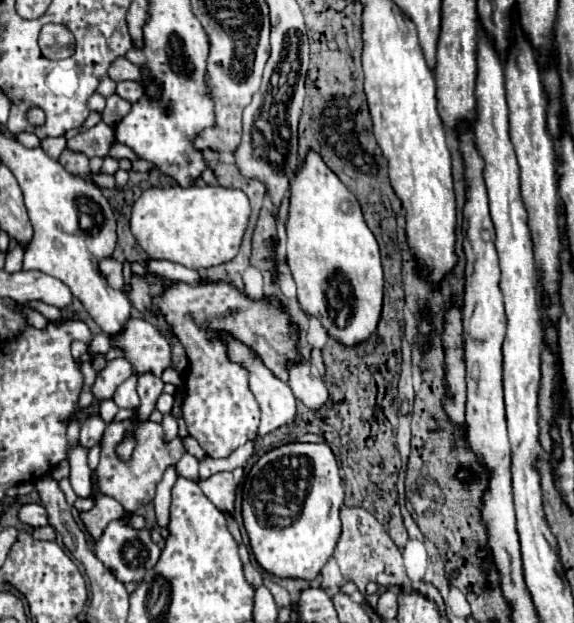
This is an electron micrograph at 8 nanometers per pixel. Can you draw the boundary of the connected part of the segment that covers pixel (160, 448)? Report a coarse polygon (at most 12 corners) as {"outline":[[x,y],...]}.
{"outline":[[131,420],[111,422],[97,466],[101,492],[137,512],[185,448],[157,422],[133,428],[131,462],[115,444]]}

